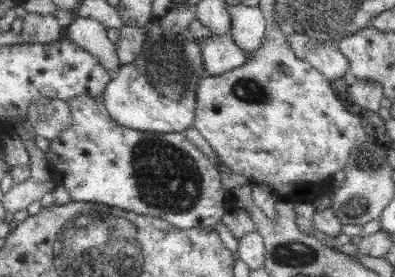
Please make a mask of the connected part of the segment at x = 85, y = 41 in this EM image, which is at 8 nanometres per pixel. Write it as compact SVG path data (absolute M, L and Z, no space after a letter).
M76 16L68 26L68 34L72 43L80 45L99 59L107 73L112 75L121 66L118 55L115 55L115 46L106 38L105 25L102 22Z

